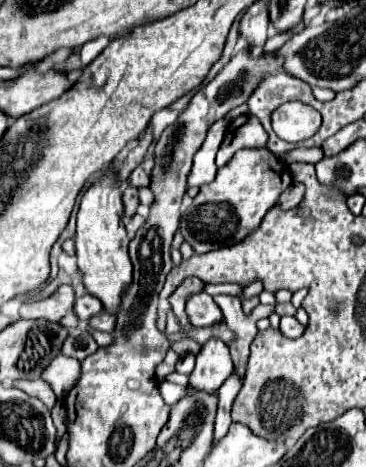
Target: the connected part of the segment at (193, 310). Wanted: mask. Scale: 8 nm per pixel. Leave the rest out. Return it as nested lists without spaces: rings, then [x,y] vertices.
[[[206,292],[190,296],[190,300],[186,302],[186,314],[194,326],[212,326],[214,322],[222,320],[218,304]]]

